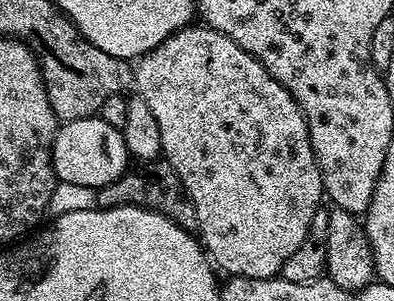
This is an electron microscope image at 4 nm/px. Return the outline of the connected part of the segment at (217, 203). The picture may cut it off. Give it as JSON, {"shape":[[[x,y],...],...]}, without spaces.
{"shape":[[[205,25],[181,27],[179,31],[172,33],[172,37],[168,37],[163,43],[156,45],[156,49],[152,49],[137,60],[133,68],[133,86],[138,87],[137,94],[156,116],[156,125],[160,125],[162,155],[165,162],[169,163],[172,170],[180,177],[186,196],[196,209],[197,234],[213,266],[218,269],[223,267],[227,271],[225,274],[230,277],[239,275],[253,279],[275,278],[281,272],[284,261],[288,261],[288,257],[292,257],[292,253],[296,253],[296,249],[304,245],[310,232],[312,217],[324,203],[322,170],[318,168],[312,141],[308,137],[306,118],[300,105],[296,105],[292,93],[288,93],[288,89],[284,89],[284,85],[280,85],[280,81],[276,81],[276,77],[272,77],[268,69],[264,69],[264,65],[260,65],[260,61],[252,57],[252,53],[244,53],[244,49],[240,49],[240,45],[232,41],[232,37]]]}

